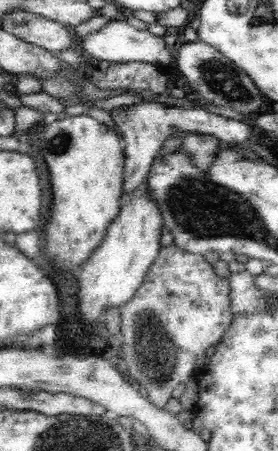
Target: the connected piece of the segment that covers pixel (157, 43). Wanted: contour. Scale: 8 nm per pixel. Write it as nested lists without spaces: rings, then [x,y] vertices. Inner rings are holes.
[[[126,17],[120,20],[109,20],[99,31],[90,33],[84,37],[75,36],[72,42],[77,42],[88,55],[100,61],[130,62],[140,61],[152,63],[164,68],[174,61],[172,48],[166,45],[164,36],[150,33],[148,30],[140,30],[128,24]]]

